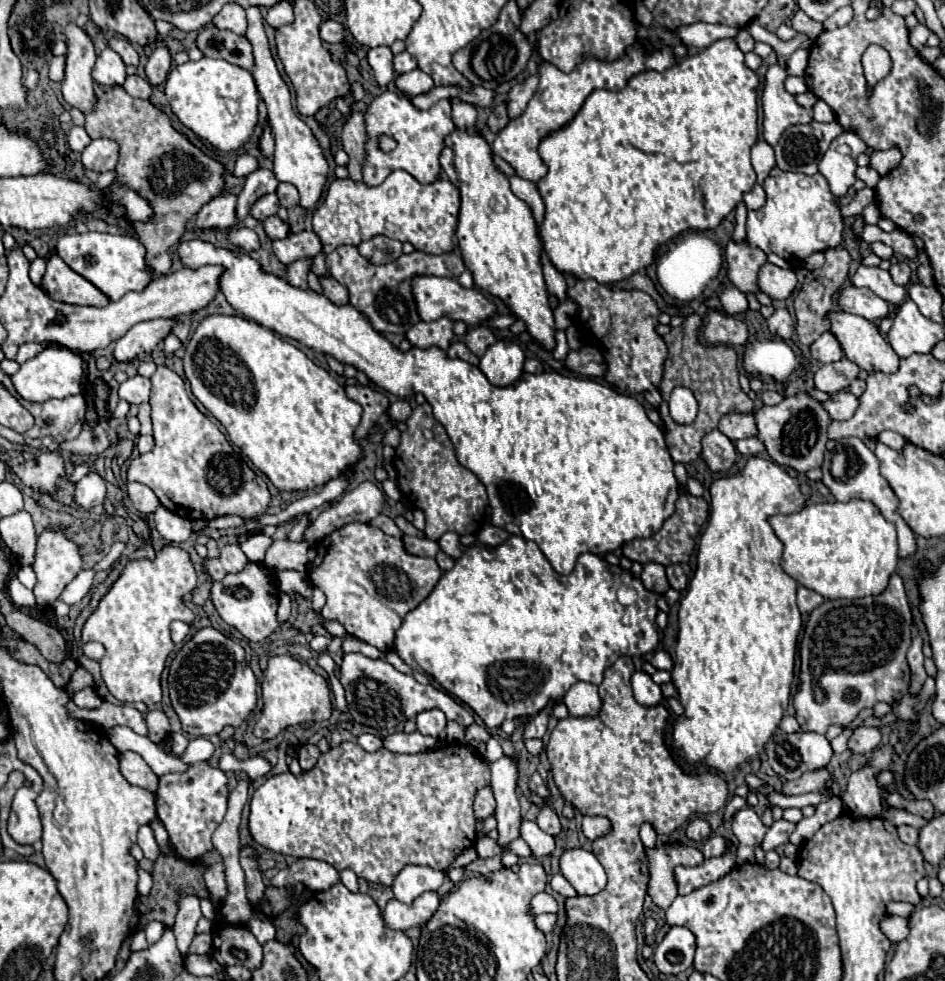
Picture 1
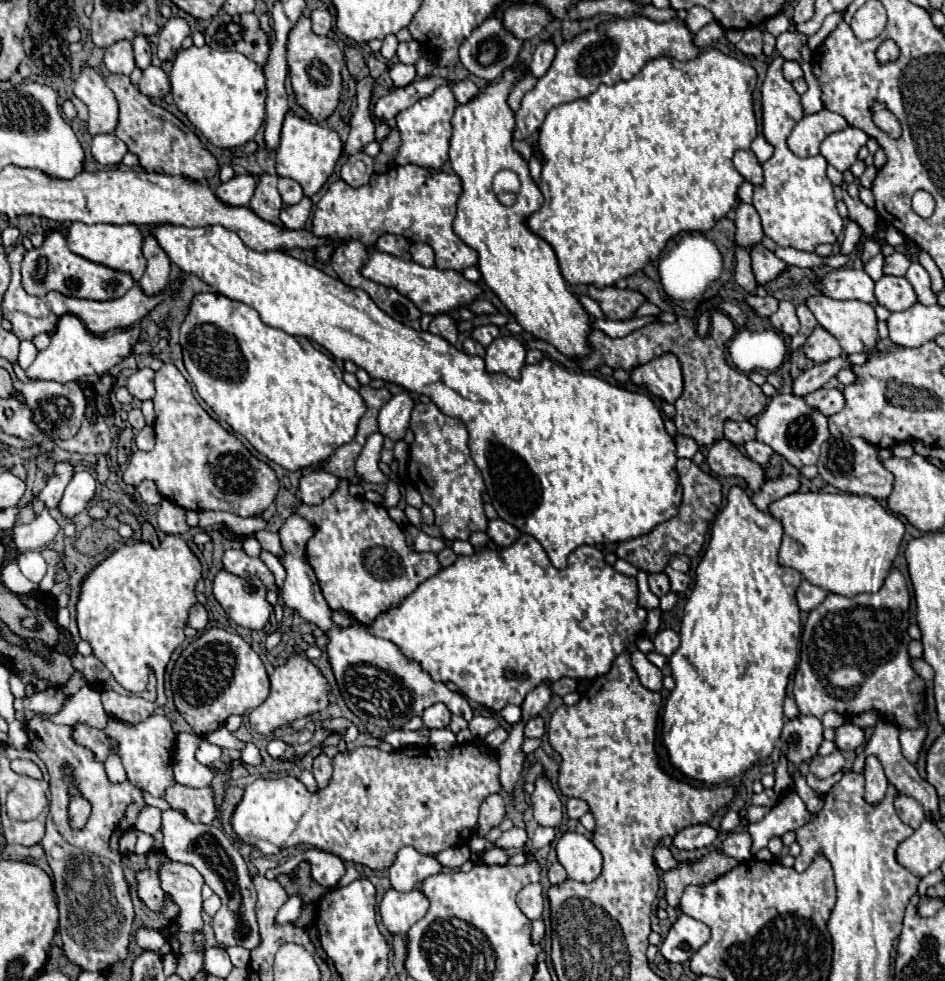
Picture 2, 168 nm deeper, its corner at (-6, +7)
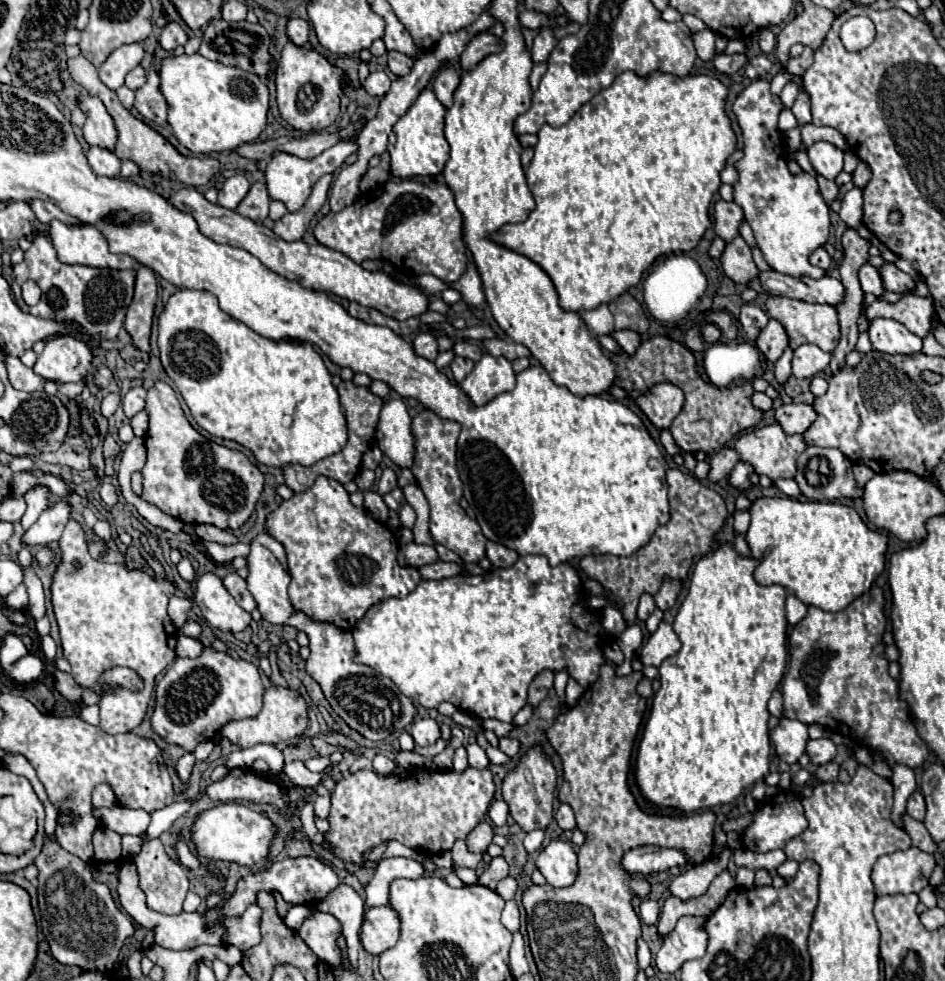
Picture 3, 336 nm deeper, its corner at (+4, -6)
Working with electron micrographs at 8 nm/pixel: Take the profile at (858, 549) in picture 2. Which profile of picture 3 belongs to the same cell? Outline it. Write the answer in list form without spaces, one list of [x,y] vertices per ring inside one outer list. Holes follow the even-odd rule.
[[[758,498],[750,506],[750,516],[748,544],[752,556],[760,558],[766,550],[770,550],[754,572],[756,582],[764,586],[780,584],[808,606],[818,606],[828,612],[844,610],[850,602],[870,590],[872,582],[886,566],[884,554],[888,550],[888,538],[870,530],[850,506],[834,502],[798,502],[790,498]]]

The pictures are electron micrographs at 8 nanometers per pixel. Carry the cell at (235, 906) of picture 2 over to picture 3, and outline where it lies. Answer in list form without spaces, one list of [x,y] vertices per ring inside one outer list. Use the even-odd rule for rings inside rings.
[[[256,904],[248,906],[242,916],[226,916],[224,922],[224,936],[222,942],[236,946],[240,952],[246,952],[248,948],[256,946],[260,942],[260,922],[262,910],[258,910]]]

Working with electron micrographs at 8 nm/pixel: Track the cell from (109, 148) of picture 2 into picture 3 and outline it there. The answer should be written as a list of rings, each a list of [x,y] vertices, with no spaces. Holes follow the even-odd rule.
[[[92,146],[88,150],[86,158],[88,158],[88,164],[94,170],[94,174],[98,174],[98,176],[118,176],[118,170],[120,170],[122,162],[112,150]]]

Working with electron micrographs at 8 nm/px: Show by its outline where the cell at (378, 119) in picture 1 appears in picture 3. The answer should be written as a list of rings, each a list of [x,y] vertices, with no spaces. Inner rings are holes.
[[[422,90],[410,110],[394,124],[392,132],[396,138],[390,138],[388,152],[392,156],[390,172],[396,178],[412,178],[412,176],[436,176],[442,172],[448,160],[448,142],[444,138],[444,114],[446,108],[440,104],[432,90]]]

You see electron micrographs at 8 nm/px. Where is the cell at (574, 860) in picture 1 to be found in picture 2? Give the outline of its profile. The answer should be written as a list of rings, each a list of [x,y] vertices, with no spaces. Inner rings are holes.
[[[570,831],[564,833],[556,843],[556,857],[558,857],[560,865],[566,869],[568,879],[590,883],[602,873],[602,855],[600,855],[600,851],[594,847],[594,843],[588,837],[580,835],[580,833],[570,833]]]

